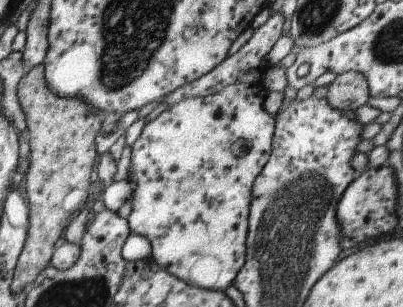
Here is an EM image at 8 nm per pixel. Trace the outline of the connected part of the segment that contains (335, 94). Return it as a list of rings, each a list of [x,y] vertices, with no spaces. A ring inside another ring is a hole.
[[[343,72],[328,86],[327,101],[335,110],[357,110],[369,99],[369,84],[359,72]]]

